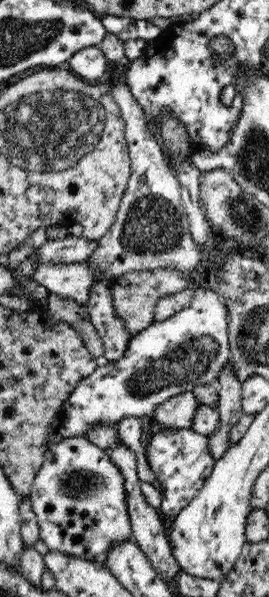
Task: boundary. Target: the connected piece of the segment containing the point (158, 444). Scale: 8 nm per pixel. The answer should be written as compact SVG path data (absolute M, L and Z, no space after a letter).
M152 416L147 422L147 432L148 438L143 446L146 451L146 461L150 470L154 473L154 478L158 482L158 486L160 486L159 490L161 491L161 494L156 497L155 505L158 513L163 518L174 518L198 494L198 491L210 476L216 461L210 455L208 437L196 432L191 427L182 427L181 429L164 427Z

